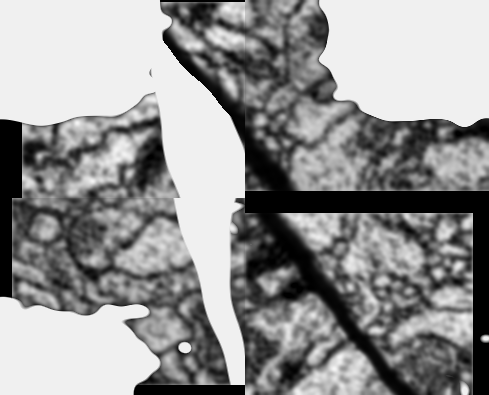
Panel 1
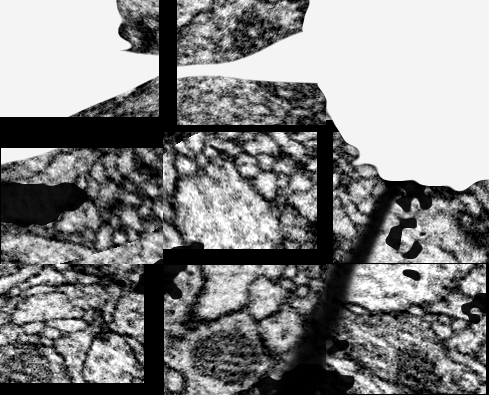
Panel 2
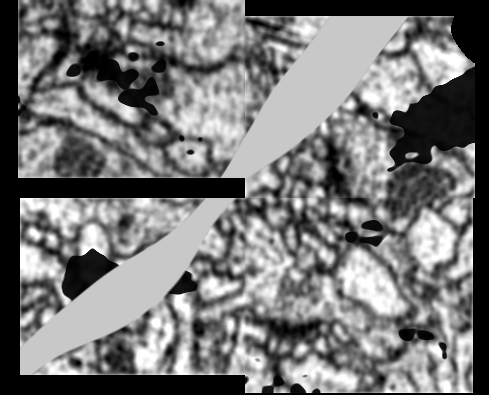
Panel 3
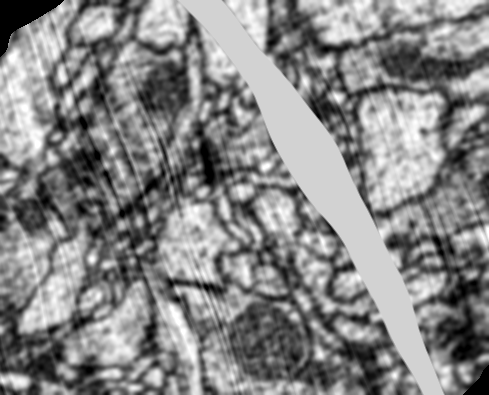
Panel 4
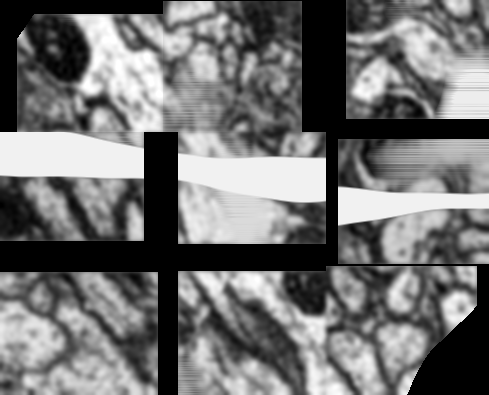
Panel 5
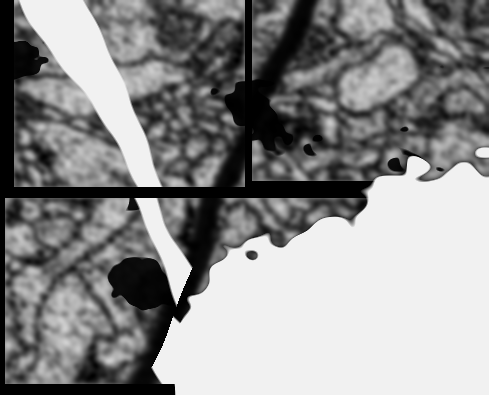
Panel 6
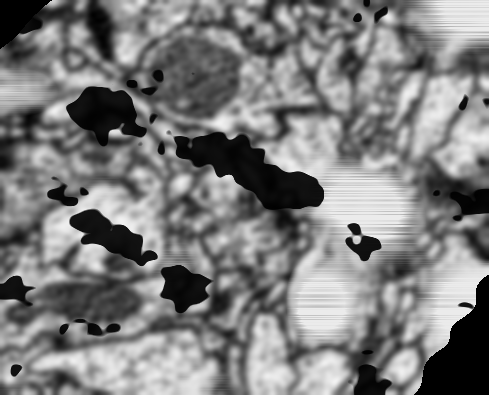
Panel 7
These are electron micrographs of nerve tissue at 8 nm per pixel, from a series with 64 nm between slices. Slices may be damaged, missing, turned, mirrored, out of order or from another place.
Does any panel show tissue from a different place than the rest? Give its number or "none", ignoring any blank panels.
5

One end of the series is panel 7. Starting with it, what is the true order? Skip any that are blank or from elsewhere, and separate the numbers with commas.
7, 4, 6, 2, 3, 1

